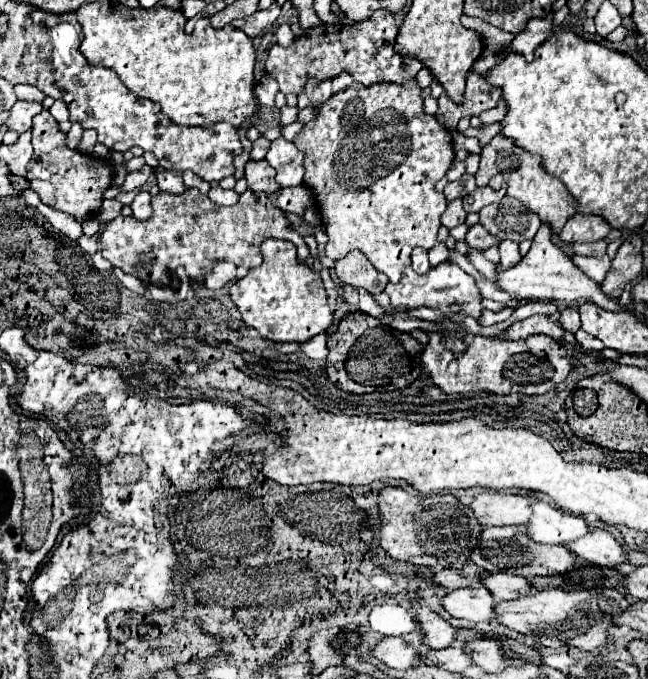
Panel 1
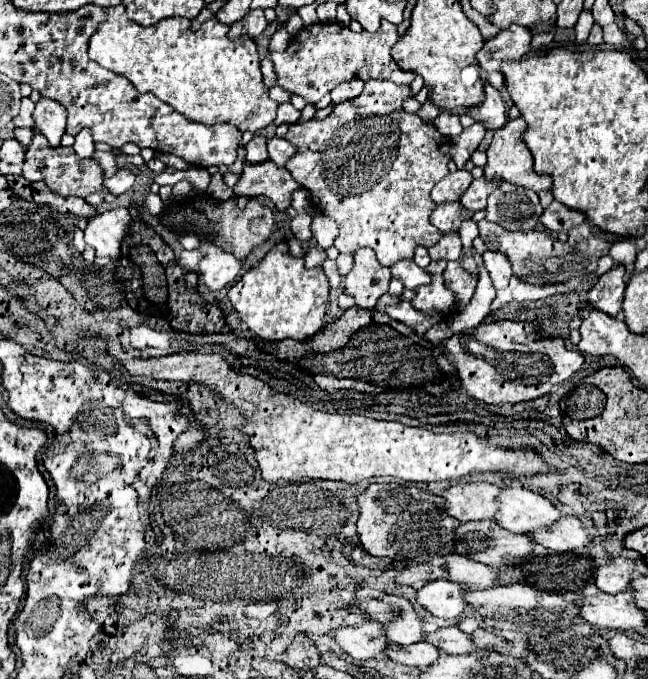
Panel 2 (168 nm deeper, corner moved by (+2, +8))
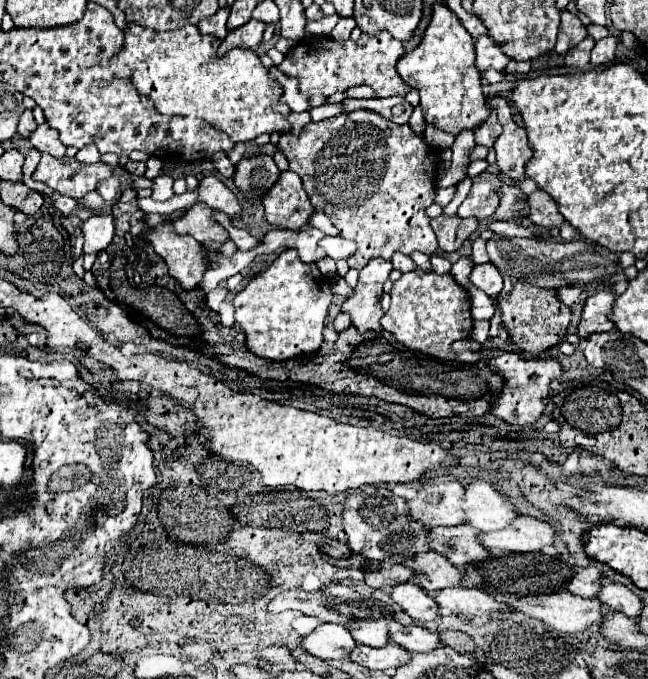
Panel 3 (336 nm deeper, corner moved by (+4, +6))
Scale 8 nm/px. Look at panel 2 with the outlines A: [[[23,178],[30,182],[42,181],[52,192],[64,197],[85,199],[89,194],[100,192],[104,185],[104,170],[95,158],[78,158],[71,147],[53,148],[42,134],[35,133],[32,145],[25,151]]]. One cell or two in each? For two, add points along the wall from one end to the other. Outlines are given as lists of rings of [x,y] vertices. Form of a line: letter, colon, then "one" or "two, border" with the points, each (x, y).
A: one

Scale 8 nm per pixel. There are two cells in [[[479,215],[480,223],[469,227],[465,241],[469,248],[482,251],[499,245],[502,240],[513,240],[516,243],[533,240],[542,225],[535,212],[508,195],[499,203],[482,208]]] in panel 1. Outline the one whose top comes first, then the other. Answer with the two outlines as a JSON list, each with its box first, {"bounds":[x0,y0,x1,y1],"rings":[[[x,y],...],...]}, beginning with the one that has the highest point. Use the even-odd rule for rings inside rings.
[{"bounds":[479,195,541,243],"rings":[[[505,195],[497,204],[489,204],[479,212],[480,224],[498,241],[513,240],[516,243],[533,240],[541,227],[540,217],[514,197]]]},{"bounds":[465,223,499,251],"rings":[[[480,223],[469,227],[469,230],[466,231],[465,241],[469,248],[482,251],[490,248],[490,246],[499,245],[498,239],[489,234]]]}]

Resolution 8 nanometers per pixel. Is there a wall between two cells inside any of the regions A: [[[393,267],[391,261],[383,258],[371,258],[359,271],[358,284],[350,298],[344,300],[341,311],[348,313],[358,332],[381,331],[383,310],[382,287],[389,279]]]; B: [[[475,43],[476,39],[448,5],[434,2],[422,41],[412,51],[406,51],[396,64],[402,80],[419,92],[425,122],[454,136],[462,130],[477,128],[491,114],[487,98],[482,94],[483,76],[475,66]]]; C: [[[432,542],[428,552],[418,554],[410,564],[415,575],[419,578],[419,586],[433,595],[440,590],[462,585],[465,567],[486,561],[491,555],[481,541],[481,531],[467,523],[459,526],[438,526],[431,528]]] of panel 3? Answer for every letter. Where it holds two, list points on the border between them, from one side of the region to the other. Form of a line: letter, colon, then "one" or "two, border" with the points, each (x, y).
A: one
B: one
C: two, border (430, 549), (445, 555), (457, 567), (463, 568)

